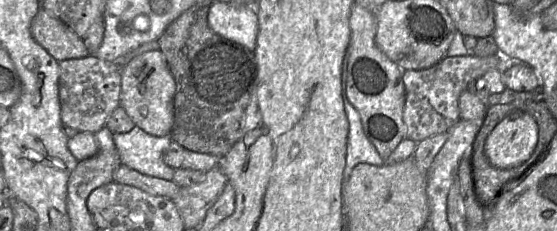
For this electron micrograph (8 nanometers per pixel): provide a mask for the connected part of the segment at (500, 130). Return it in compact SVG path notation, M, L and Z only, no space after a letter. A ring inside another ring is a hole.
M526 111L507 114L487 136L484 153L491 166L509 169L532 159L540 141L540 121Z

